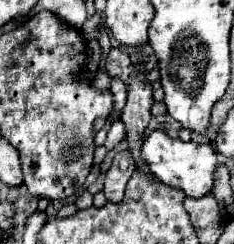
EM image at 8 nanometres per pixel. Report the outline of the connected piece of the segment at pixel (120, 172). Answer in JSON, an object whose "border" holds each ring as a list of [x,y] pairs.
{"border":[[[128,149],[116,153],[110,169],[106,171],[106,179],[104,179],[104,195],[108,201],[112,201],[112,203],[122,201],[126,183],[132,177],[134,169],[136,169],[136,163],[134,163]]]}

